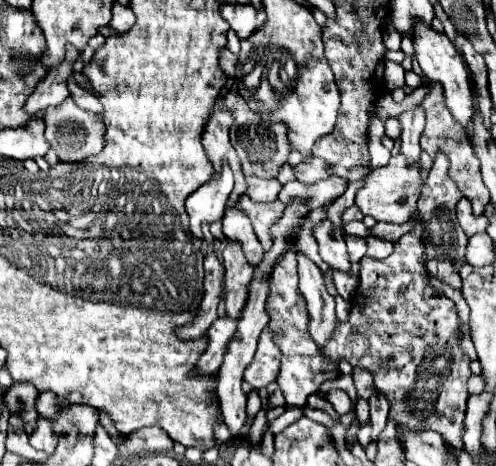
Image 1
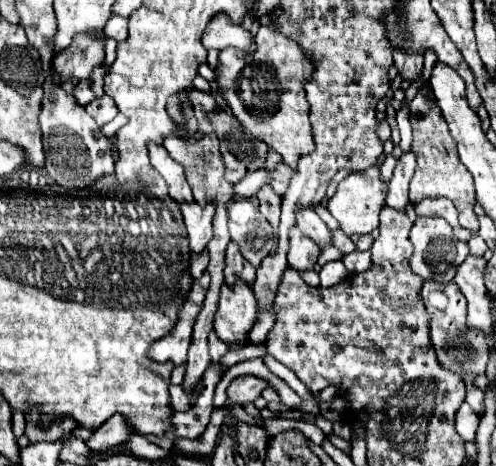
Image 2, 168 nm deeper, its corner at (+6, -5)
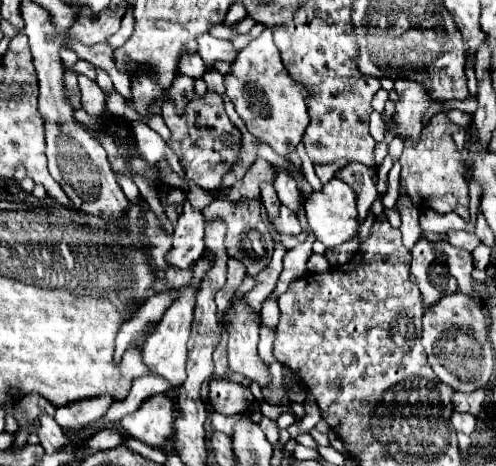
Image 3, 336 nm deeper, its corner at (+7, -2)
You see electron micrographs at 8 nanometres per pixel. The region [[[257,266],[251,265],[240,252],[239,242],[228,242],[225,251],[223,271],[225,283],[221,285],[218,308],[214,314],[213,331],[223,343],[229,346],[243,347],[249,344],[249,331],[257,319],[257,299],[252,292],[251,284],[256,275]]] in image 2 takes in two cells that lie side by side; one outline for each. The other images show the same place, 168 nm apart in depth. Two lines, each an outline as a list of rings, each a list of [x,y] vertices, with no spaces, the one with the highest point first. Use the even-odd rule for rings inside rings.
[[[228,242],[225,251],[225,267],[223,271],[227,286],[233,286],[236,277],[243,282],[252,284],[256,275],[257,266],[251,265],[240,252],[239,242]]]
[[[236,277],[233,286],[221,285],[213,331],[223,343],[243,347],[249,344],[249,331],[257,319],[257,299],[251,284]]]

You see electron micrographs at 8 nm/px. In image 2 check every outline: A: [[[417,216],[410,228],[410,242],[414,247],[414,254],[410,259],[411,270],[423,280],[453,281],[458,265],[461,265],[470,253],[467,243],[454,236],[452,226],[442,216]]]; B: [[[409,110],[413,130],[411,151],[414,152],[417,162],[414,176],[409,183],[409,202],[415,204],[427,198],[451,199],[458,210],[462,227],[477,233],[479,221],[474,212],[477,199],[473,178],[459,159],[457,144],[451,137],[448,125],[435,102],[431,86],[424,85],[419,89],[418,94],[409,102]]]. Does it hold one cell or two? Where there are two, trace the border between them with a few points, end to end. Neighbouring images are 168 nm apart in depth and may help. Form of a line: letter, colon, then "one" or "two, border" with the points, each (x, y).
A: one
B: one

